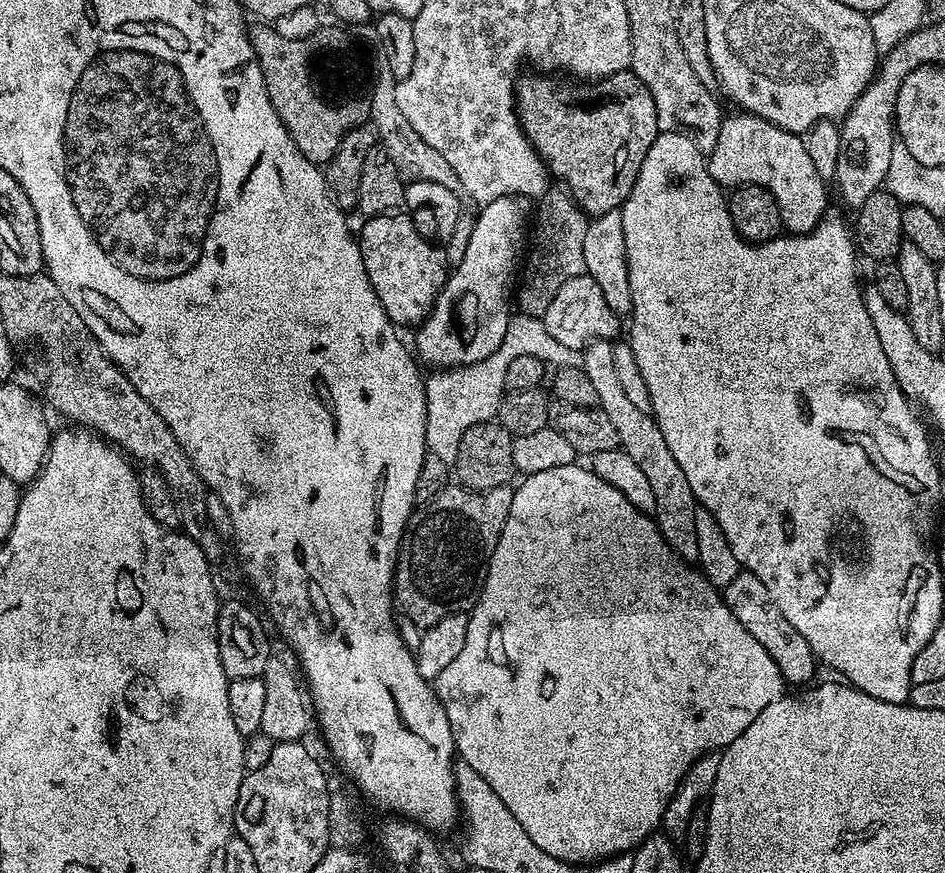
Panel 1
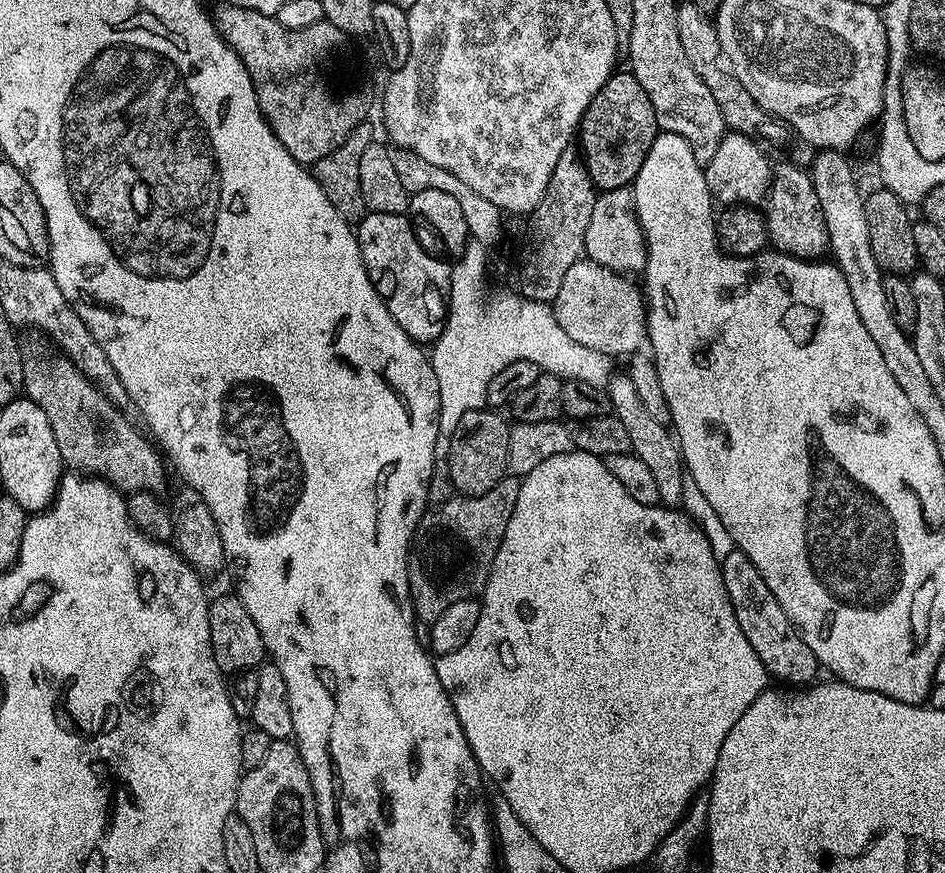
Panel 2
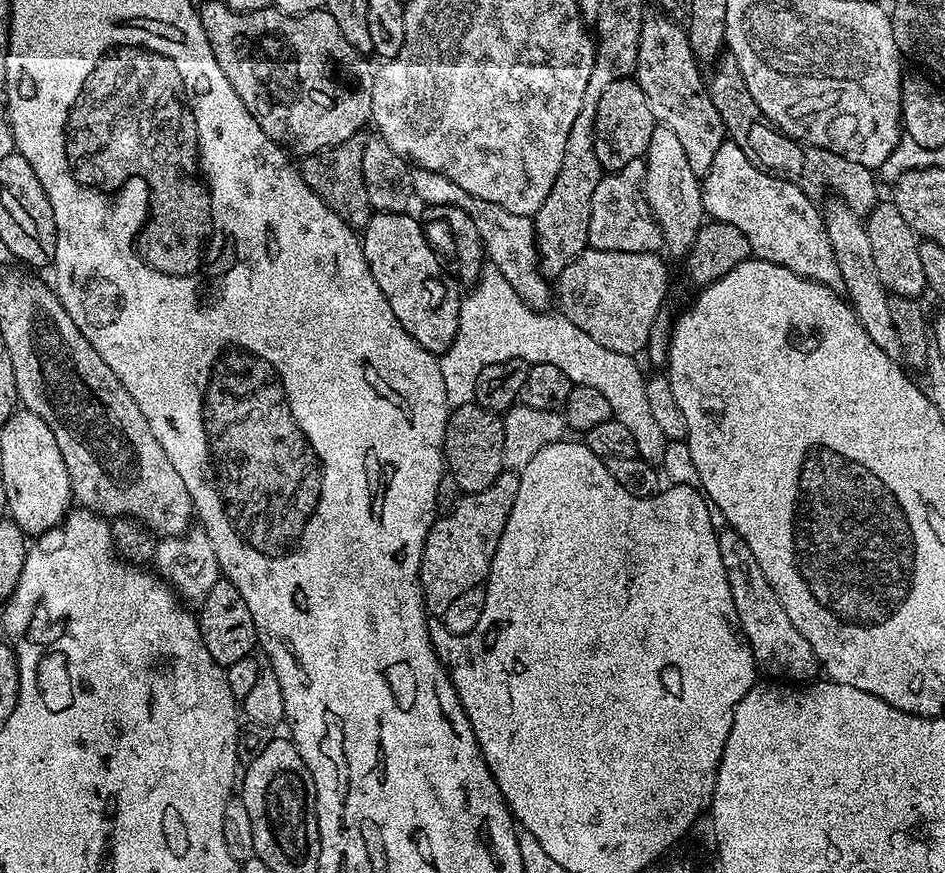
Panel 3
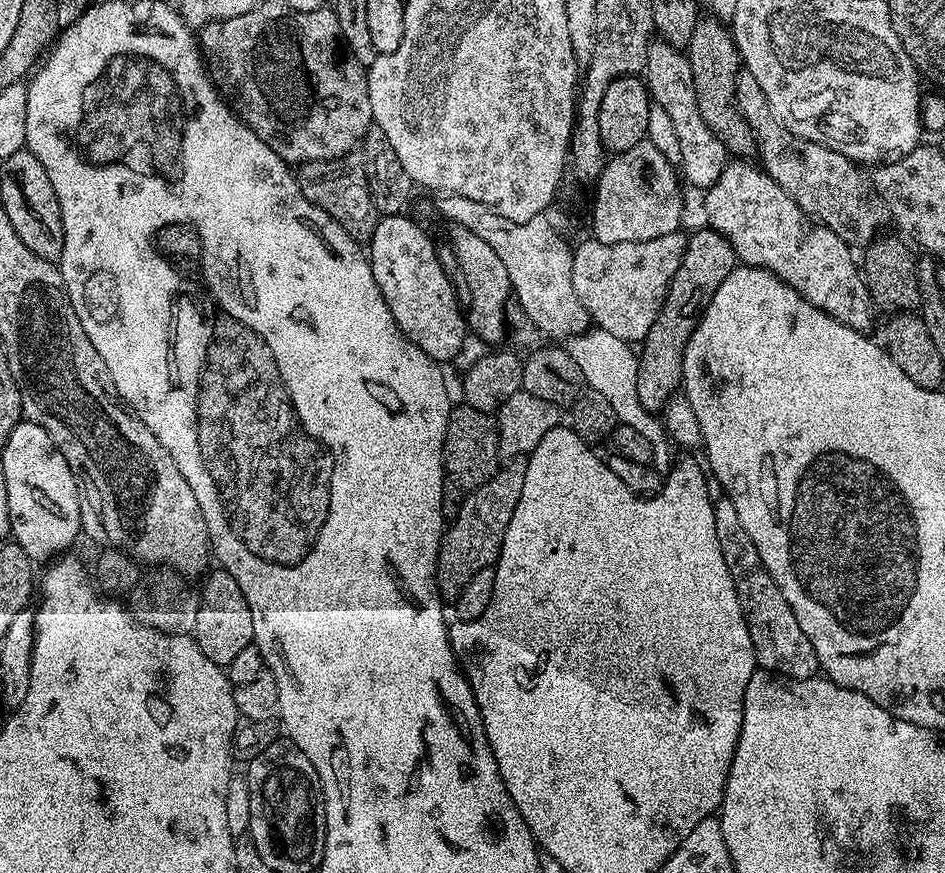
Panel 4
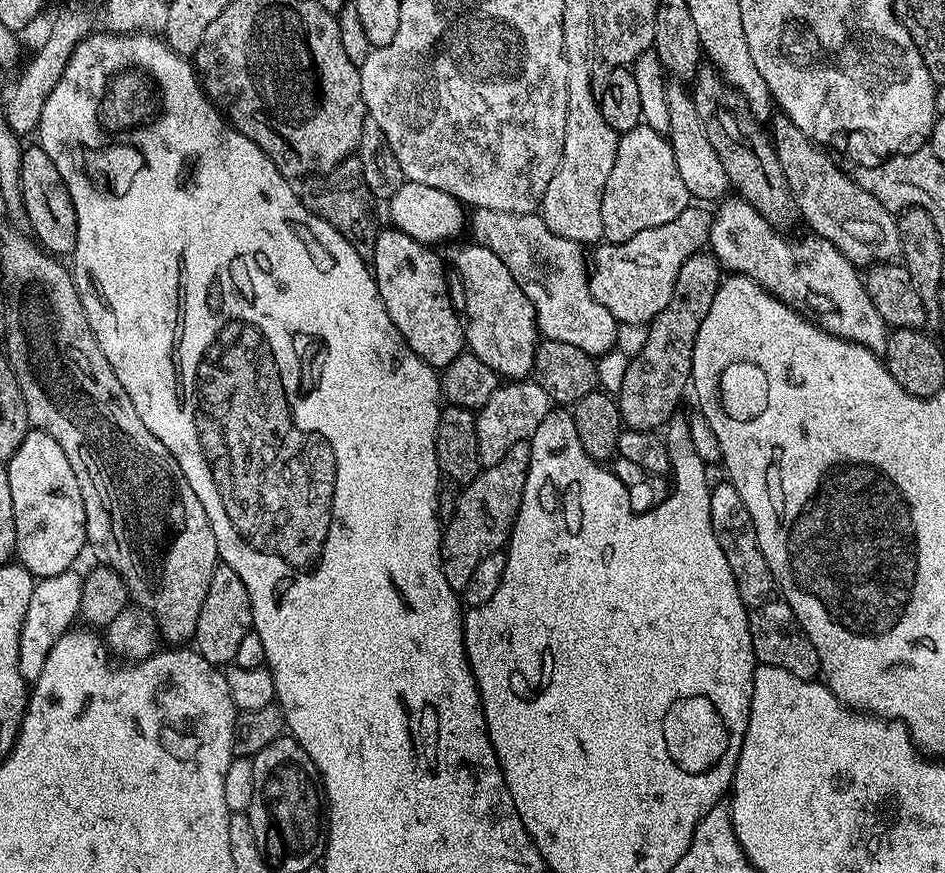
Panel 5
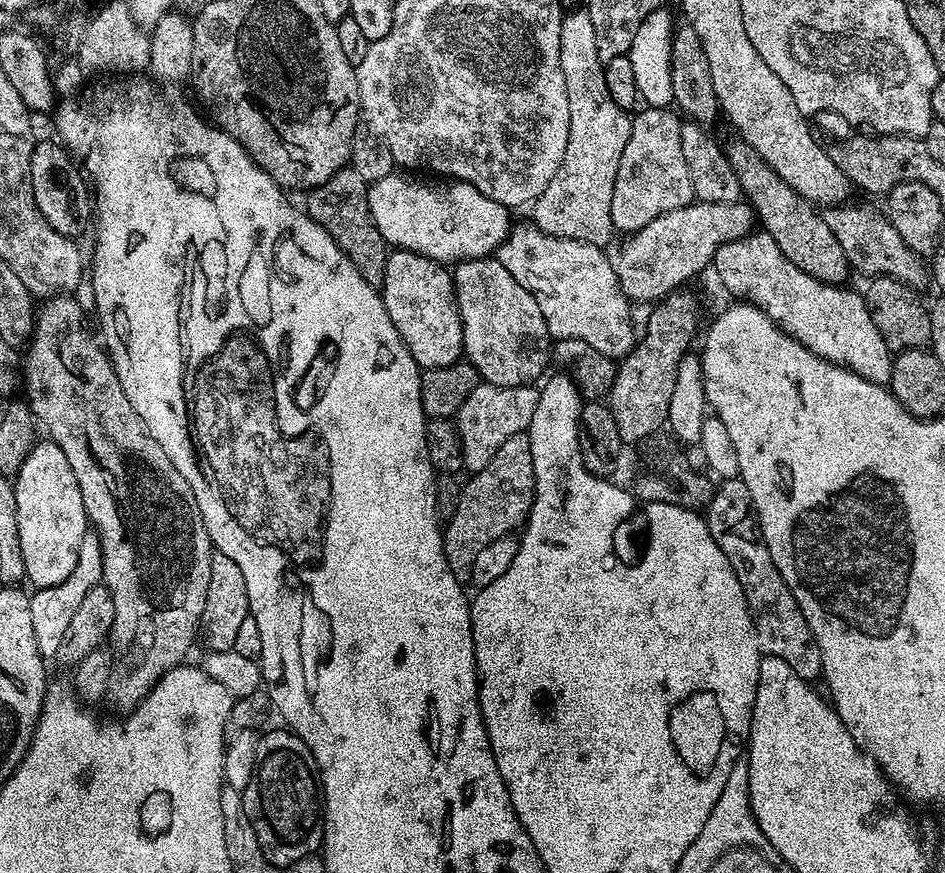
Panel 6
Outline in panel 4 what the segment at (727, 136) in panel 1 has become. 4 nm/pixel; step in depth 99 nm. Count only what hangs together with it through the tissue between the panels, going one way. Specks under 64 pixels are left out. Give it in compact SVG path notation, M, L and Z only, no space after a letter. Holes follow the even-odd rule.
M744 158L733 159L722 170L718 182L714 182L714 186L703 193L707 223L718 234L722 234L722 238L726 238L730 246L734 246L737 261L741 265L768 269L779 280L798 290L798 294L802 294L806 302L818 306L838 322L850 326L850 330L871 333L872 323L878 312L872 303L872 295L868 293L861 265L852 261L853 249L838 234L834 234L834 230L807 216L802 206L798 206L798 202L794 202L794 198L790 198L790 194L786 194L786 190L782 190L782 186L778 186L778 182L774 182L774 178L770 178L763 167L753 164Z

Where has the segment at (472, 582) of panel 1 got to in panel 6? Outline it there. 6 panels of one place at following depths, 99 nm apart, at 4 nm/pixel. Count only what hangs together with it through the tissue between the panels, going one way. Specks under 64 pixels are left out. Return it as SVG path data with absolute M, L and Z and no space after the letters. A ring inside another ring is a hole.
M523 432L514 434L514 438L506 438L506 442L498 446L498 454L494 454L482 470L471 473L467 478L469 480L465 479L460 489L452 519L442 528L446 562L454 578L461 582L471 581L474 558L478 558L478 550L482 550L482 546L490 546L494 538L515 533L527 521L532 499L536 496L530 438Z

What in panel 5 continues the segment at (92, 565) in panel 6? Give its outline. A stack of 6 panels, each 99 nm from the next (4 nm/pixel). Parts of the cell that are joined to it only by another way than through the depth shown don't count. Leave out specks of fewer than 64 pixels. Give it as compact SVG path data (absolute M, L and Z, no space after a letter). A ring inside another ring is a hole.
M69 570L57 576L46 576L37 579L32 585L30 607L26 610L26 618L22 622L22 634L18 642L18 670L25 682L34 682L38 674L42 674L42 666L46 666L46 658L50 658L50 650L64 632L77 623L80 615L81 573Z

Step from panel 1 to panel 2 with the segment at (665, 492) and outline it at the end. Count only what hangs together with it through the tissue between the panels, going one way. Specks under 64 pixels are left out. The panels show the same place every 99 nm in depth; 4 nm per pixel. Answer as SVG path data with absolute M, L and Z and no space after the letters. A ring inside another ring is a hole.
M614 374L606 385L609 400L612 403L611 415L622 422L626 434L630 434L630 446L632 453L650 469L650 474L654 477L654 482L658 486L660 504L664 506L676 506L681 503L683 480L686 477L686 470L680 459L680 445L676 443L676 437L670 431L669 425L662 425L653 419L642 406L642 401L638 398L634 382L627 374Z

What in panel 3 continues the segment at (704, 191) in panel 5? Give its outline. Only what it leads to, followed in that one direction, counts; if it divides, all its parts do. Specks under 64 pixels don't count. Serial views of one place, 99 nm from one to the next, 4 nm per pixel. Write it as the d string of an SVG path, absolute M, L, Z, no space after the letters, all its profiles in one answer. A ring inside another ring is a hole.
M659 10L649 11L642 22L642 38L638 40L638 62L634 79L642 86L650 114L665 128L674 130L686 150L690 170L703 178L714 163L718 146L726 143L724 123L708 93L705 77L700 77L701 65L690 50L688 33L672 17Z

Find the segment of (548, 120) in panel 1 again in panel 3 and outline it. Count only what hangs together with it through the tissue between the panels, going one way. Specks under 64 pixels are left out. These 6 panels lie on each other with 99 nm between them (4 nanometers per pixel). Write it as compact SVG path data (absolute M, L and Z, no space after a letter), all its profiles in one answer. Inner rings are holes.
M634 78L610 82L596 111L596 138L603 145L596 149L601 169L617 172L622 166L641 159L648 151L650 134L654 134L657 126L654 114L650 114L646 94L642 94L642 86L638 86ZM604 144L608 148L604 148Z

